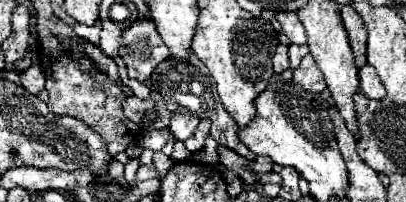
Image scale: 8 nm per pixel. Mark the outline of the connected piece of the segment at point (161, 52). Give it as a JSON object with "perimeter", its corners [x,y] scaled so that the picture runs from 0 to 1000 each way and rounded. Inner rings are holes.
{"perimeter":[[[335,99],[320,119],[315,158],[305,158],[305,218],[296,287],[310,307],[315,376],[340,406],[360,406],[379,337],[419,277],[374,99]]]}

